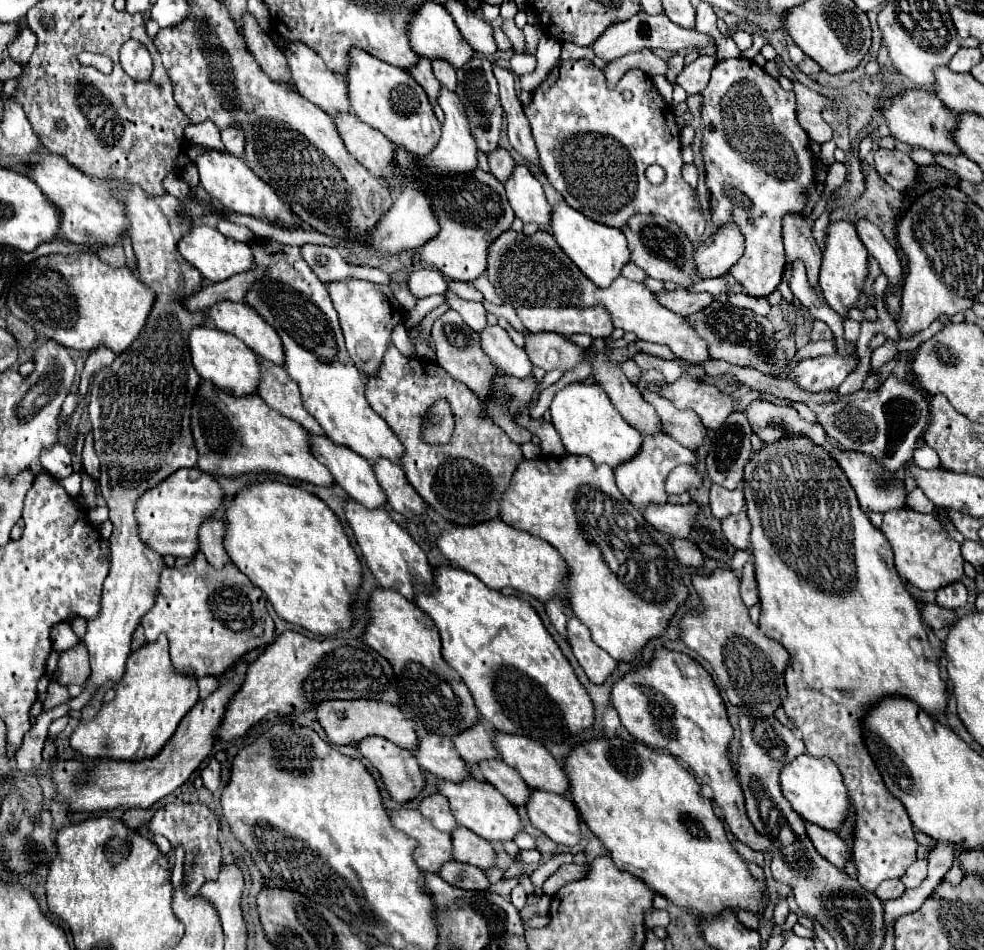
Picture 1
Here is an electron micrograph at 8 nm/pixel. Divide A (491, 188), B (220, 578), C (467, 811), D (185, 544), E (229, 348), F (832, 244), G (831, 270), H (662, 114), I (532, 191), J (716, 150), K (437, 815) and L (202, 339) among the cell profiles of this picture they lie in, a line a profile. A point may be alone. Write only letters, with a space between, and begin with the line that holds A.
A
B
C
D
E L
F G
H
I
J
K

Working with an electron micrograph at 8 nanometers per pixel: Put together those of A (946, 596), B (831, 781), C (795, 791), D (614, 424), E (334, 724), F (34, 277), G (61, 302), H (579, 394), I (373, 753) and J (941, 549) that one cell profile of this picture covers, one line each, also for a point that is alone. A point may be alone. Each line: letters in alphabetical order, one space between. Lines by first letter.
A
B C
D H
E
F G
I
J

